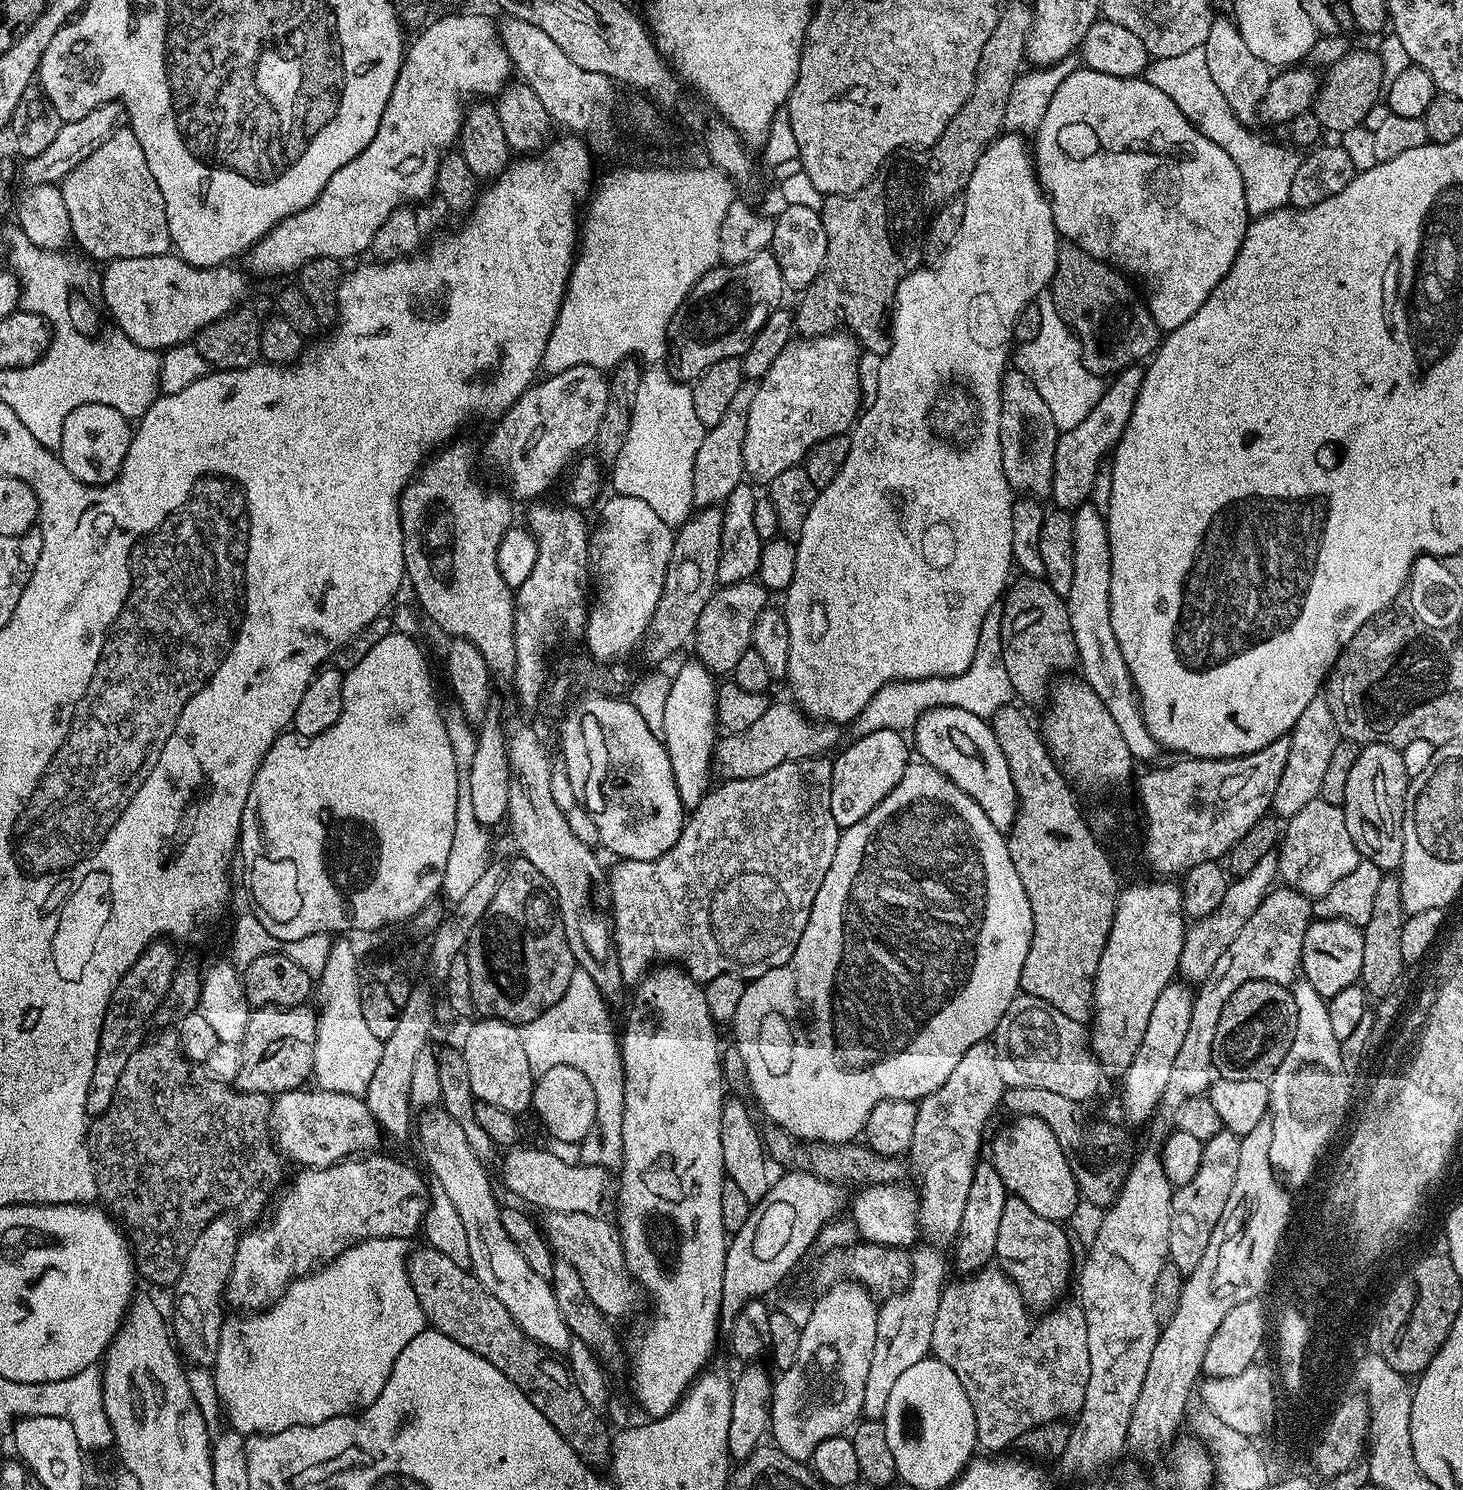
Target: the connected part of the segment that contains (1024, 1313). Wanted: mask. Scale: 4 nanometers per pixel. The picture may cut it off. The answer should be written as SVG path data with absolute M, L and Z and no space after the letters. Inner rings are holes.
M988 1266L979 1272L965 1275L963 1278L956 1278L960 1280L954 1281L953 1284L952 1281L945 1283L938 1302L938 1314L934 1318L931 1355L946 1366L950 1366L950 1370L954 1370L954 1374L958 1374L958 1382L962 1382L962 1390L966 1390L966 1398L970 1398L970 1406L974 1406L976 1443L981 1449L989 1448L992 1451L989 1453L996 1454L999 1453L996 1452L999 1448L1004 1448L1007 1444L1009 1446L1015 1445L1016 1439L1022 1434L1026 1434L1026 1430L1034 1430L1034 1426L1072 1418L1079 1413L1082 1402L1086 1398L1086 1382L1090 1382L1090 1346L1086 1342L1086 1314L1080 1308L1079 1303L1061 1303L1059 1306L1053 1307L1047 1314L1041 1315L1044 1316L1041 1320L1035 1320L1032 1317L1035 1315L1024 1303L1018 1286L1009 1276L1004 1275L1003 1271L993 1268Z

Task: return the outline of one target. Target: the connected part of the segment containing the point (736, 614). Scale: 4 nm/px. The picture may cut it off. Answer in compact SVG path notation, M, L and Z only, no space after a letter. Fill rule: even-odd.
M759 579L743 580L717 587L716 593L706 602L702 615L698 617L698 626L694 637L696 644L695 659L703 664L713 677L724 678L732 673L734 665L752 647L754 622L770 604L770 593Z

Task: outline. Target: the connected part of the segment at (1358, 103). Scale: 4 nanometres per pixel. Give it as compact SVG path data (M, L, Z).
M1349 50L1342 62L1334 62L1322 76L1320 89L1316 92L1316 101L1312 103L1311 111L1318 118L1321 129L1328 132L1348 132L1356 128L1372 112L1376 99L1381 99L1385 87L1383 66L1379 51L1356 52Z

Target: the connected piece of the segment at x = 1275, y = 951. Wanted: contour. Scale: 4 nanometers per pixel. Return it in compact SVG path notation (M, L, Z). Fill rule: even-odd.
M1287 886L1273 887L1268 897L1250 914L1250 922L1242 926L1238 938L1230 942L1228 949L1218 958L1214 970L1195 989L1190 1014L1190 1030L1174 1057L1174 1066L1170 1069L1170 1079L1166 1081L1166 1090L1160 1099L1160 1108L1175 1110L1195 1096L1203 1096L1209 1086L1218 1079L1216 1064L1212 1060L1214 1034L1218 1034L1218 1018L1230 1002L1230 998L1246 982L1269 980L1285 986L1296 983L1301 971L1300 955L1302 942L1309 924L1314 917L1312 900L1304 896L1297 888Z

